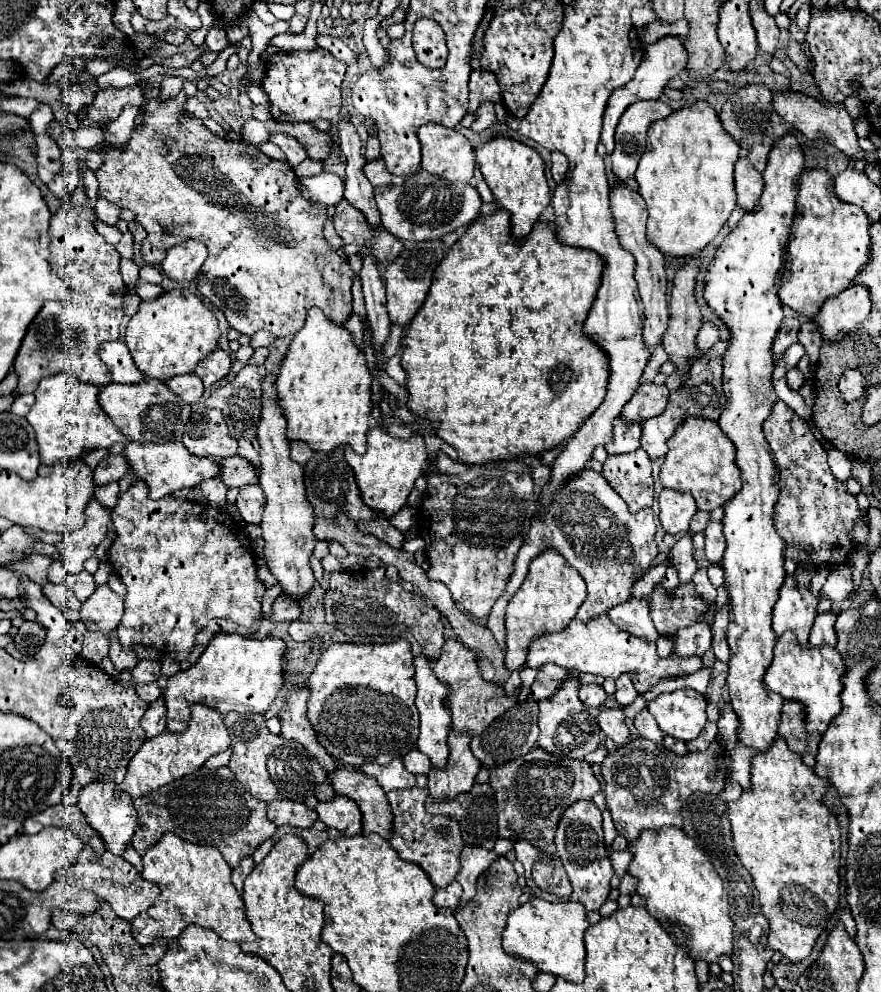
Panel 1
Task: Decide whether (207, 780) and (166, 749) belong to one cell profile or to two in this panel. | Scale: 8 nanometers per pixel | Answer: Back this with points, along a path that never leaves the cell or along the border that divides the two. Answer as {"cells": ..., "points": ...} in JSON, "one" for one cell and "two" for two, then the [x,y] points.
{"cells":"two","points":[[134,798],[139,798],[150,794],[151,791],[159,790],[161,787],[186,777],[204,766]]}

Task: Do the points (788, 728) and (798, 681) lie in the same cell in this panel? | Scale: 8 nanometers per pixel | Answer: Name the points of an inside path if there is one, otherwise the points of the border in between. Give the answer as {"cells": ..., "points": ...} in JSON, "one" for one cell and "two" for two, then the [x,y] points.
{"cells":"two","points":[[784,700],[793,700],[801,703],[804,709],[804,724],[807,733],[822,734]]}

